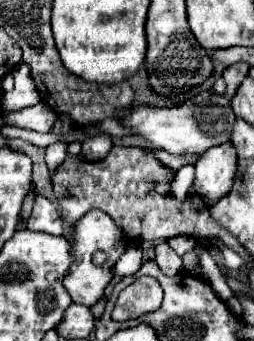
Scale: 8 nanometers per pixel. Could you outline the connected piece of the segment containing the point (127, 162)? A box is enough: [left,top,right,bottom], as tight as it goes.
[50,146,220,242]

